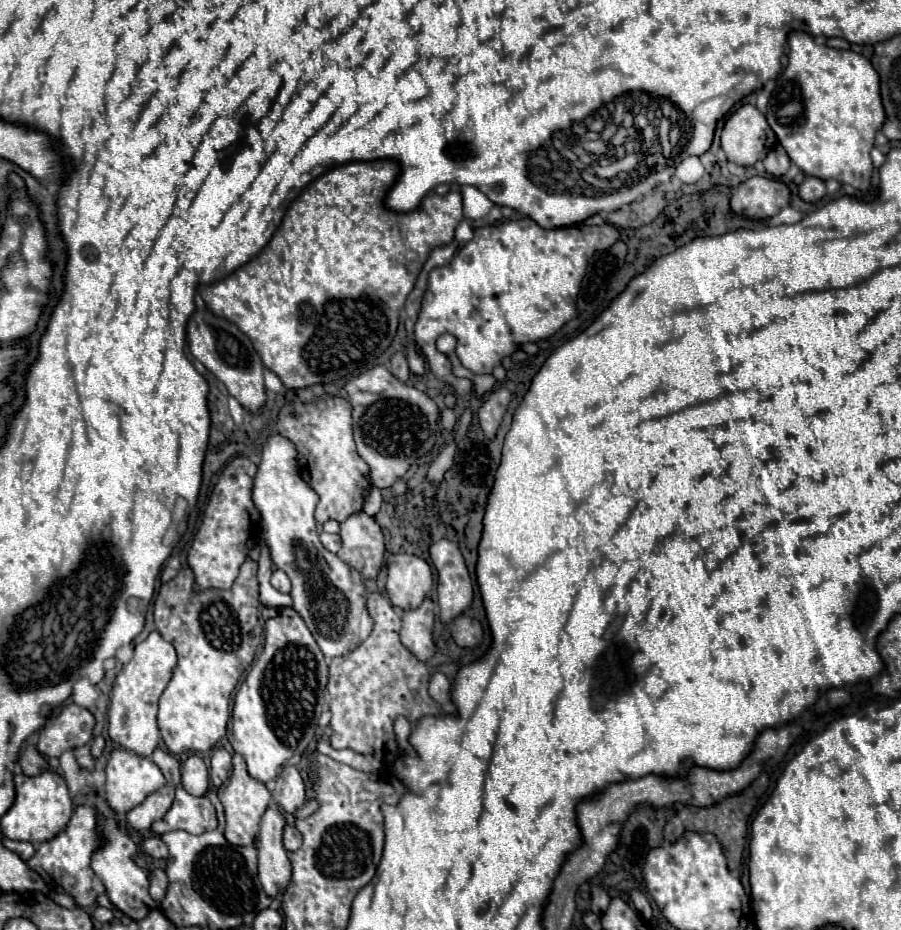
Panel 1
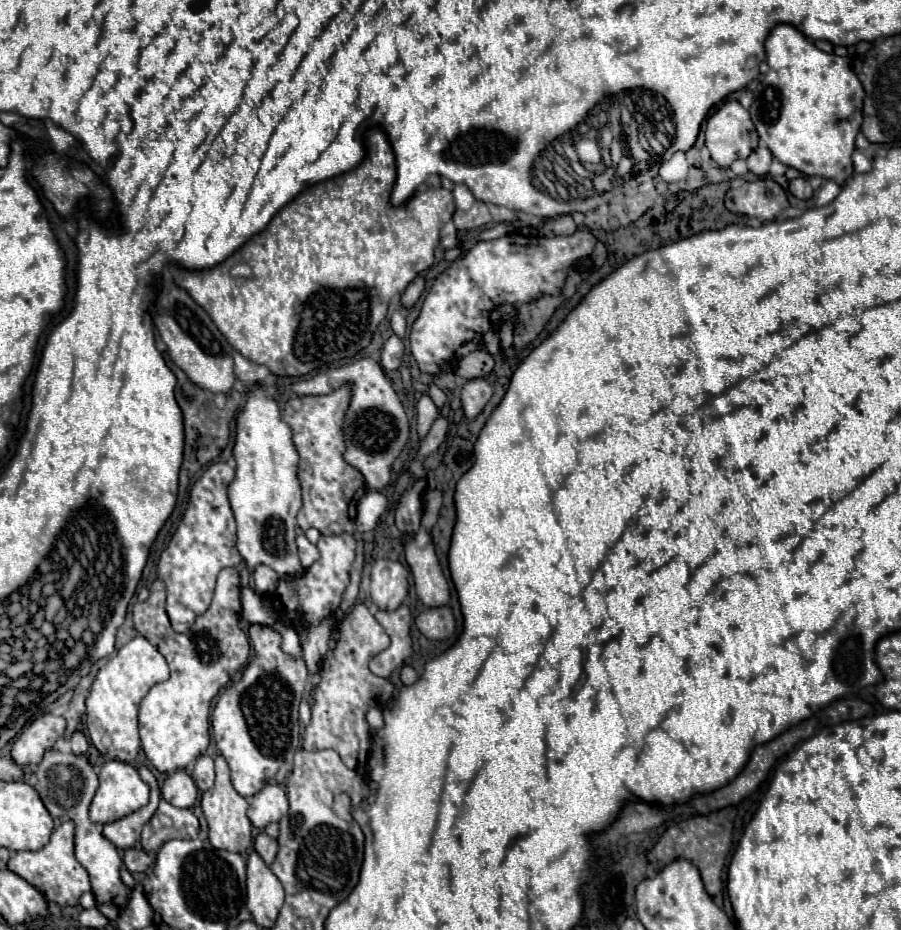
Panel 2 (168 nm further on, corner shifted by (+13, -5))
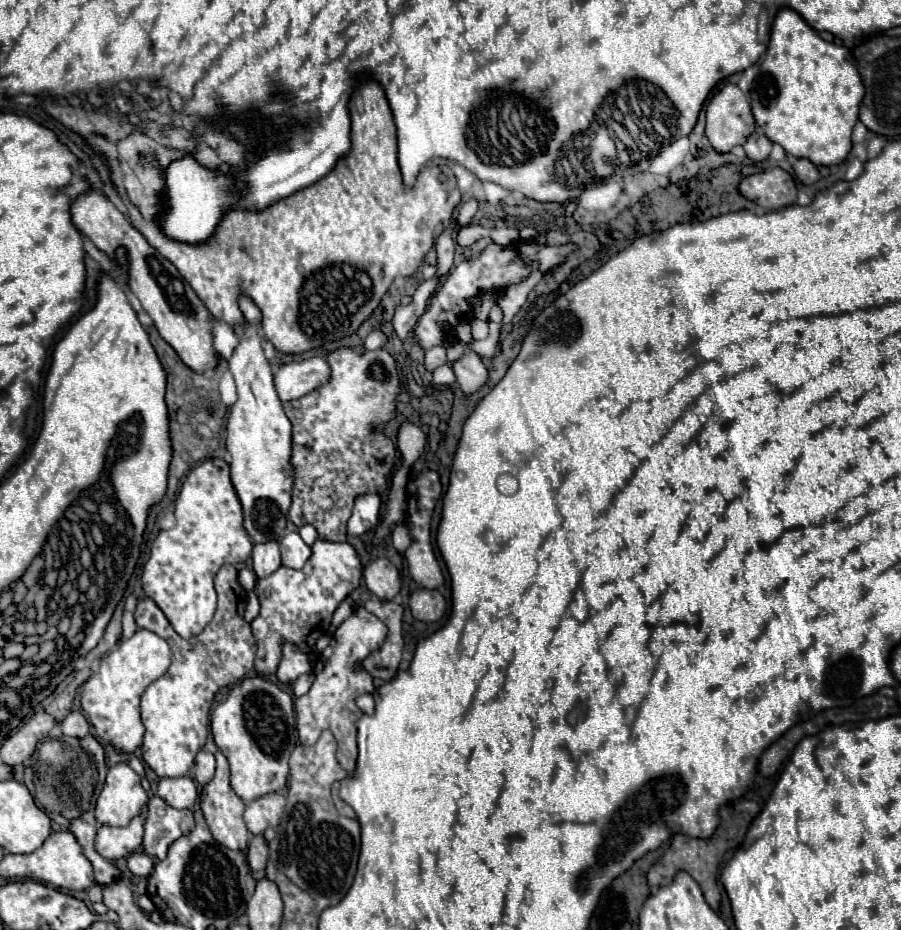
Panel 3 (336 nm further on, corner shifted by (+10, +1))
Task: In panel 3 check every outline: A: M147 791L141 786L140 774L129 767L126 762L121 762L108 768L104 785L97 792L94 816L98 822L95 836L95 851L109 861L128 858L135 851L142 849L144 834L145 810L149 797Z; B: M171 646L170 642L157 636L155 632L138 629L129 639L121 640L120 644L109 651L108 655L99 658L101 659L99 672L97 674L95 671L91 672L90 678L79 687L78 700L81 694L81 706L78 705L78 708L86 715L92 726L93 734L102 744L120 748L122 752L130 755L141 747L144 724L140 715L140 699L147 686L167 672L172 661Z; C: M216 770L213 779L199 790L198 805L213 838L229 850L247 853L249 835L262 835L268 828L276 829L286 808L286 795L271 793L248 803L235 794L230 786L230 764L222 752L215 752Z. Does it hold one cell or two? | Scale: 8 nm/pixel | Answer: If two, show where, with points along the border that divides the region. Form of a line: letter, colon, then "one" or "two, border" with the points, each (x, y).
A: two, border (141, 814), (138, 814), (125, 825), (101, 824), (99, 826)
B: one
C: two, border (246, 803), (243, 811), (243, 821), (250, 834)

